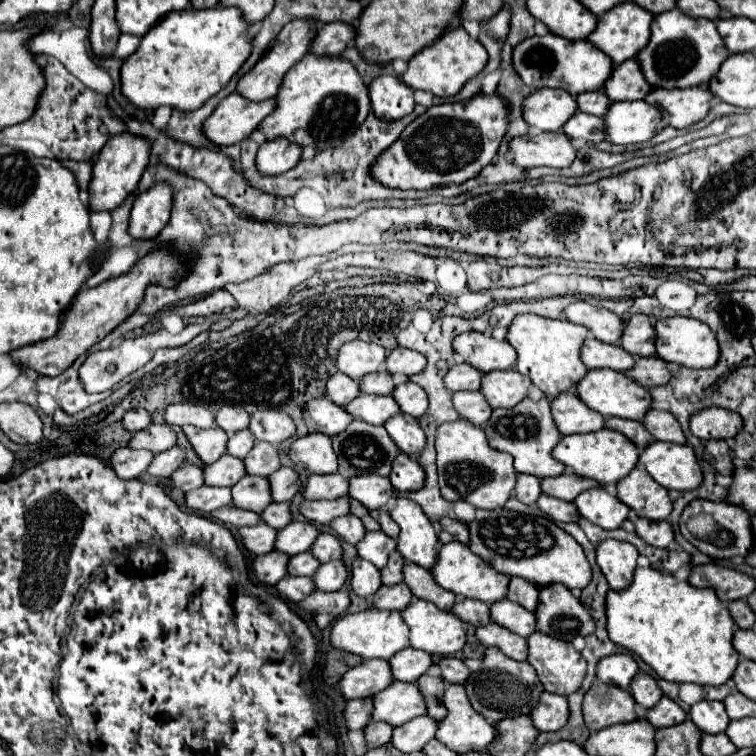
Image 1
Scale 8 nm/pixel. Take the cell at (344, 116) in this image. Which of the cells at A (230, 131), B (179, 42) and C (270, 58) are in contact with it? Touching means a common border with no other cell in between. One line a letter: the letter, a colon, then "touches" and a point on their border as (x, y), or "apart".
A: touches (268, 114)
B: apart
C: touches (287, 71)

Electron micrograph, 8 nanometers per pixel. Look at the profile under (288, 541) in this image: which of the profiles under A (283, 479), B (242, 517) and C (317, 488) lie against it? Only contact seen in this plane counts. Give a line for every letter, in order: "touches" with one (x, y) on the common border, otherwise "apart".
A: apart
B: apart
C: apart

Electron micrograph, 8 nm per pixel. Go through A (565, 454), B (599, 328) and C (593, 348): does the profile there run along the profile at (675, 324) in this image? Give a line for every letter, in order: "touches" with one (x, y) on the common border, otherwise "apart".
A: apart
B: apart
C: apart

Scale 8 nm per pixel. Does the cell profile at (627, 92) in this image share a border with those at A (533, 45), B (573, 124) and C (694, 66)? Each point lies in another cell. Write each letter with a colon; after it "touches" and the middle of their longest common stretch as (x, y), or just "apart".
A: touches (607, 78)
B: apart
C: touches (643, 73)

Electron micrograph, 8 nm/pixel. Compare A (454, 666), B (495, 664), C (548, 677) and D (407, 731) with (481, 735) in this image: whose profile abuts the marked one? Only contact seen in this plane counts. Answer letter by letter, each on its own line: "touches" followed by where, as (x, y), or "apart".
A: touches (455, 683)
B: touches (475, 708)
C: apart
D: touches (436, 729)

